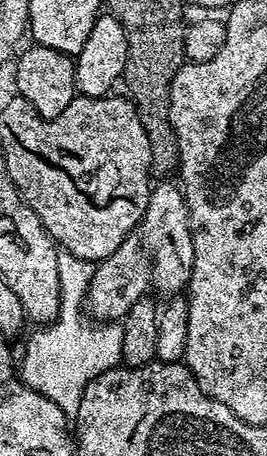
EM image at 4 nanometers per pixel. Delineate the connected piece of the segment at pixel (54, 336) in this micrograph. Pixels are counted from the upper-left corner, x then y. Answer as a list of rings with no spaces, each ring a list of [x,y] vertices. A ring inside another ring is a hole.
[[[64,250],[58,253],[59,315],[51,324],[34,331],[20,362],[20,378],[24,384],[38,394],[46,395],[70,419],[78,413],[85,387],[121,362],[121,324],[97,322],[84,312],[84,297],[94,269],[89,261],[80,260]]]

